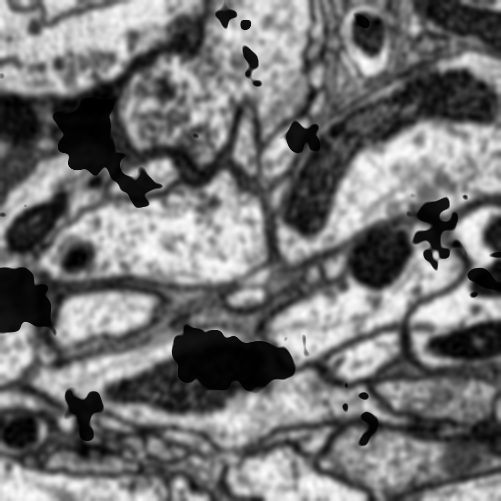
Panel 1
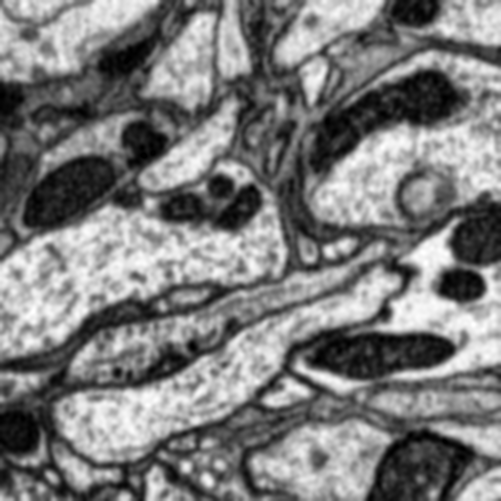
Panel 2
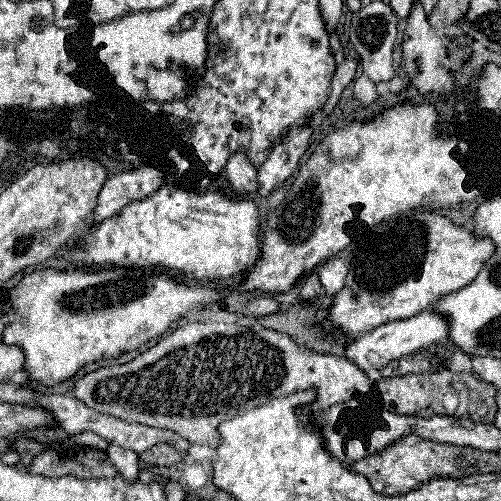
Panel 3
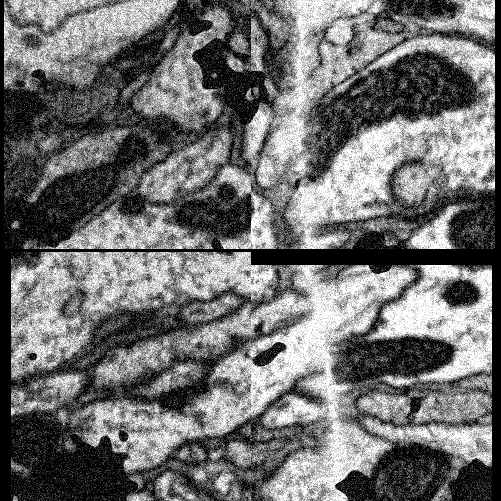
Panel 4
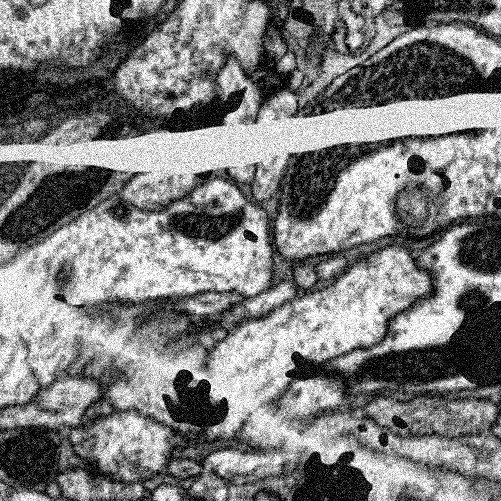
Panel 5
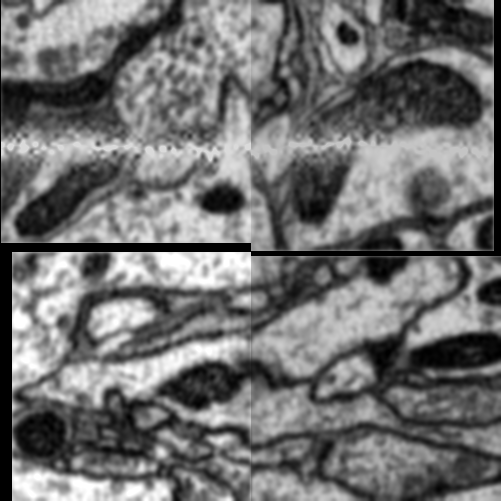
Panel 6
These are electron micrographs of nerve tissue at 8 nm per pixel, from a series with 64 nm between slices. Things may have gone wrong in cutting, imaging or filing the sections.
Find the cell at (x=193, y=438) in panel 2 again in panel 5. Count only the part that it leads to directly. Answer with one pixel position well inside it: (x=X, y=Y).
(x=184, y=469)

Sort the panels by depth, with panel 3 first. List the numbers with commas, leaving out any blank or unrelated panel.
3, 1, 6, 5, 4, 2

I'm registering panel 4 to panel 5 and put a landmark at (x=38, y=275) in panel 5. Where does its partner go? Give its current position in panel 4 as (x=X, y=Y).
(x=59, y=274)

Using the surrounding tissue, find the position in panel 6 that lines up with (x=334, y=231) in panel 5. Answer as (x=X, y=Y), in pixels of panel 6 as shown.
(x=344, y=219)

